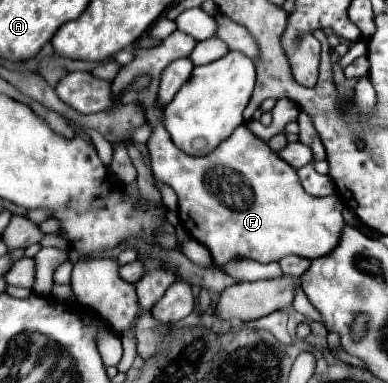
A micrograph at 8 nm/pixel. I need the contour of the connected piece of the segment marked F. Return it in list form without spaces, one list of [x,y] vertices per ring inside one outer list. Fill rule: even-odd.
[[[173,31],[167,39],[163,39],[163,43],[159,47],[153,47],[153,49],[135,47],[133,61],[129,65],[121,67],[117,77],[111,81],[111,89],[113,89],[113,97],[117,99],[117,105],[137,103],[143,111],[145,123],[153,127],[153,133],[147,141],[147,153],[149,153],[151,169],[159,181],[167,183],[177,193],[181,227],[193,239],[201,241],[209,249],[217,267],[227,265],[233,257],[253,259],[259,263],[279,261],[287,255],[299,255],[299,257],[307,257],[307,259],[323,257],[325,253],[329,253],[333,249],[333,245],[337,245],[337,237],[341,235],[341,225],[345,225],[345,221],[341,217],[343,205],[337,201],[335,193],[327,195],[327,197],[311,197],[309,193],[305,193],[305,189],[299,183],[297,171],[289,163],[285,163],[277,153],[273,153],[269,149],[269,145],[265,141],[261,141],[259,137],[255,137],[245,125],[239,125],[229,139],[219,143],[219,147],[213,153],[203,155],[203,157],[191,157],[173,145],[163,121],[159,119],[159,117],[163,117],[163,107],[157,101],[159,79],[161,79],[163,69],[171,61],[181,59],[181,57],[189,57],[193,47],[195,47],[193,37],[189,37],[187,33],[181,33],[181,31]],[[143,73],[149,73],[155,85],[149,85],[149,89],[141,91],[141,93],[127,91],[127,95],[119,95],[135,77],[139,77]]]

